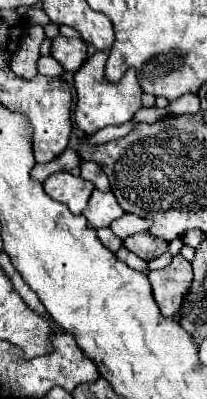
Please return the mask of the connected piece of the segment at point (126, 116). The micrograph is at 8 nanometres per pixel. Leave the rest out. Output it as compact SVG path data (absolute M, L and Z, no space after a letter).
M97 51L93 53L75 73L75 91L77 91L77 107L75 107L75 123L77 127L87 133L93 135L99 129L107 127L107 125L123 125L127 121L133 119L133 115L141 109L141 85L135 77L135 69L129 69L121 81L111 83L105 79L105 61L107 61L109 51Z

